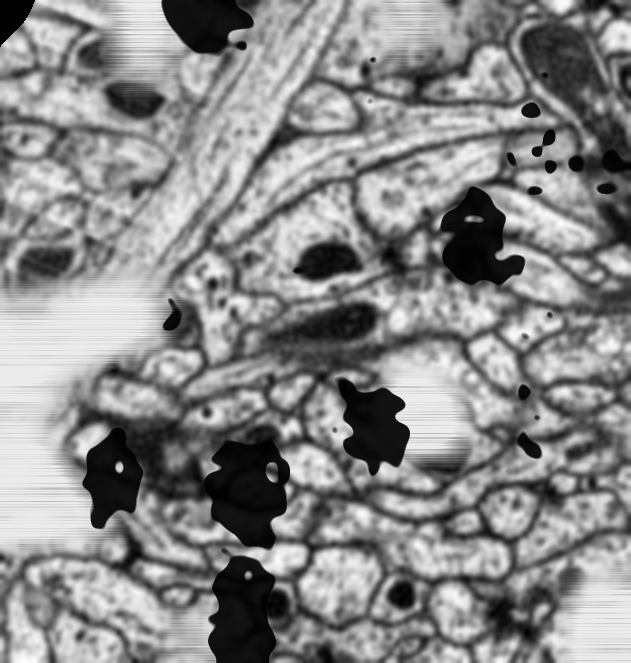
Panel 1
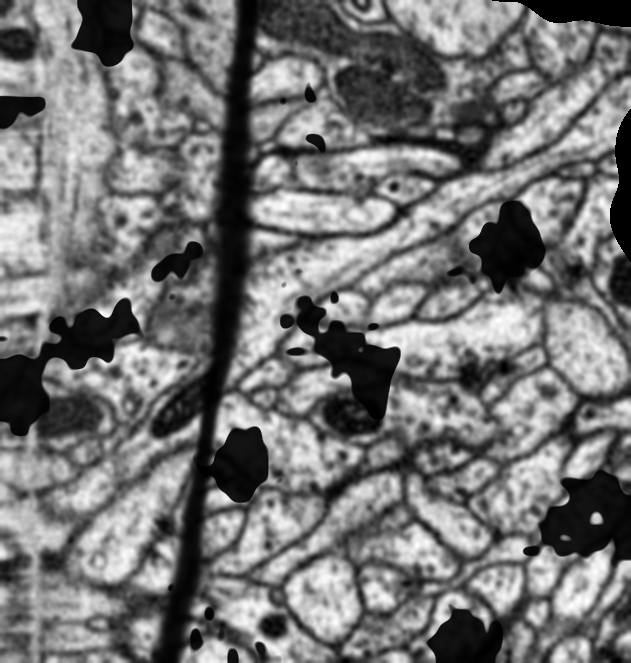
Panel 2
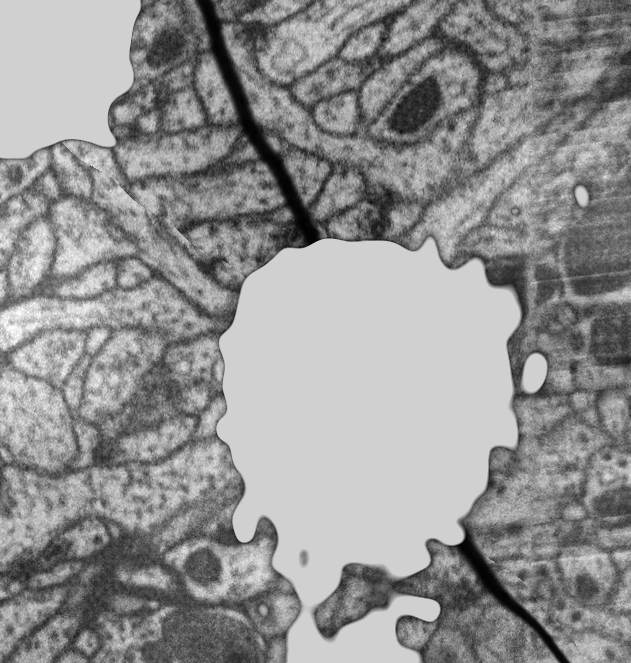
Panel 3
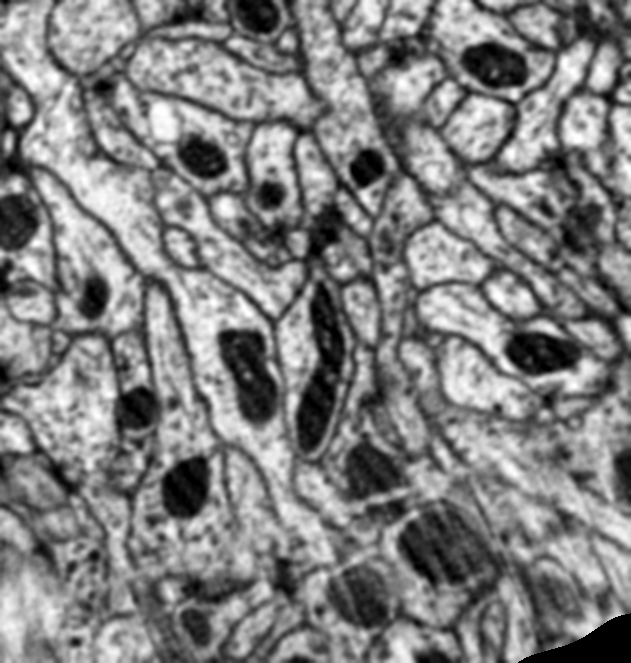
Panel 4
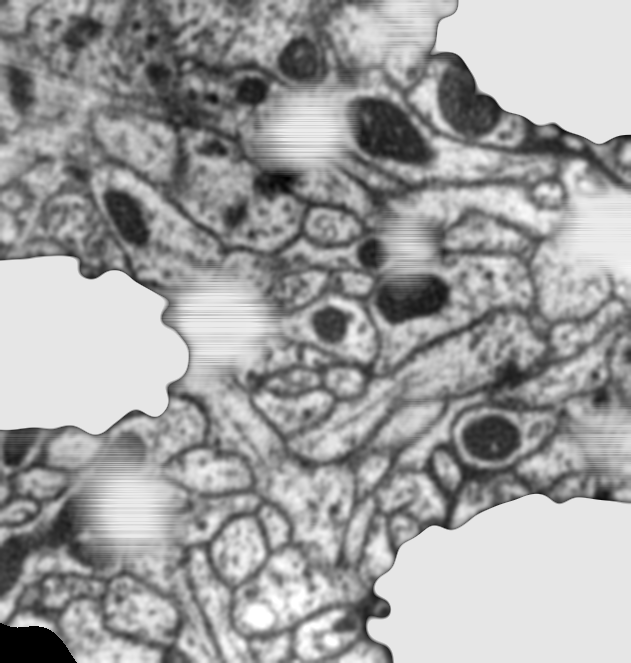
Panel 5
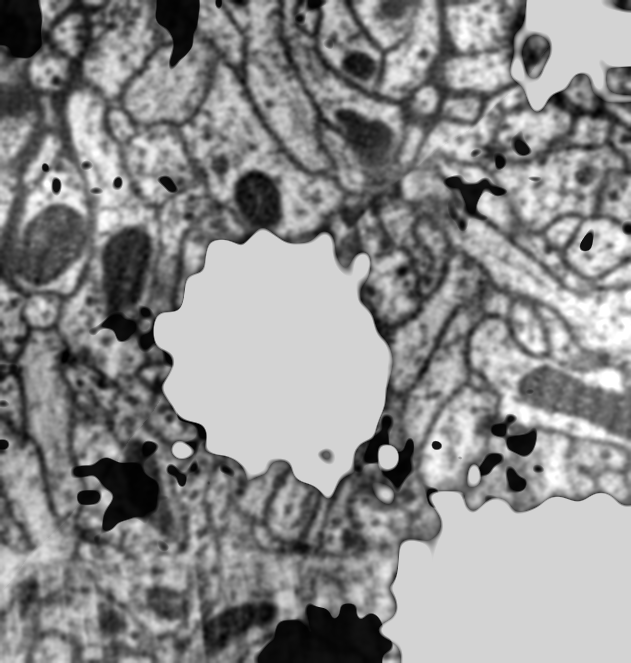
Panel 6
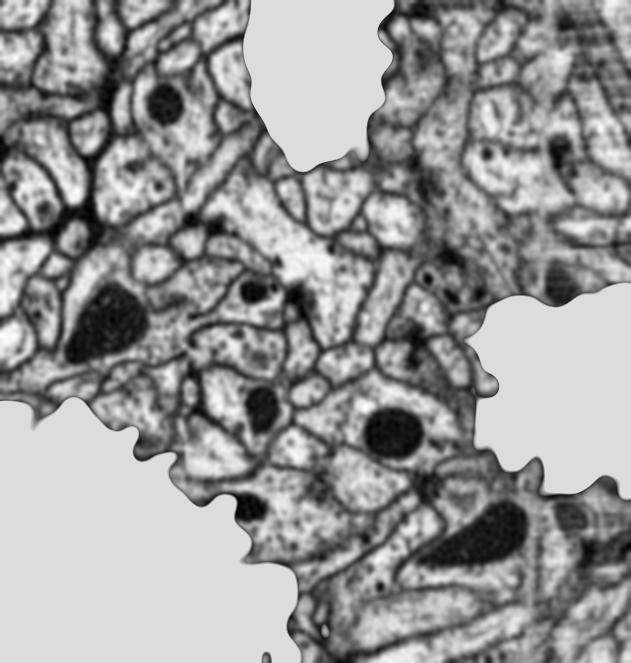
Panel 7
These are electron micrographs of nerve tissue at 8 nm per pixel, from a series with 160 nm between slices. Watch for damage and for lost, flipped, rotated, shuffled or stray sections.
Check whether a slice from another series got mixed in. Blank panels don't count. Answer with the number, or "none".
none

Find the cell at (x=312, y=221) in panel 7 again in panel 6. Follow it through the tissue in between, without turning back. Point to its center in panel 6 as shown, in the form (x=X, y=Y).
(x=604, y=404)

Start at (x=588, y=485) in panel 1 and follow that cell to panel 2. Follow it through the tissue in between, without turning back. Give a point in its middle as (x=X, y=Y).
(x=509, y=372)

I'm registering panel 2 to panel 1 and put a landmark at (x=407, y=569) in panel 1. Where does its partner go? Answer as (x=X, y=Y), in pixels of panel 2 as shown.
(x=387, y=538)

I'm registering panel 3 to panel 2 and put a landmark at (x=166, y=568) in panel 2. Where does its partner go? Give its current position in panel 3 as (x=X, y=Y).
(x=403, y=153)

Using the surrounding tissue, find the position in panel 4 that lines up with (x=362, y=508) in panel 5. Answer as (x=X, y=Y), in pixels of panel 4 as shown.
(x=390, y=59)

